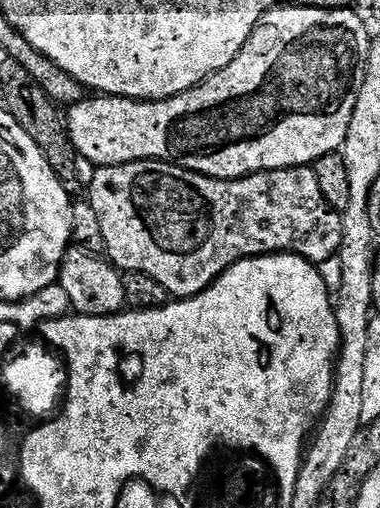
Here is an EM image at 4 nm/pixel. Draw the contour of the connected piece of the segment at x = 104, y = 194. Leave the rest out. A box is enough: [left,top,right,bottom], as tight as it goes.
[90,159,343,300]

